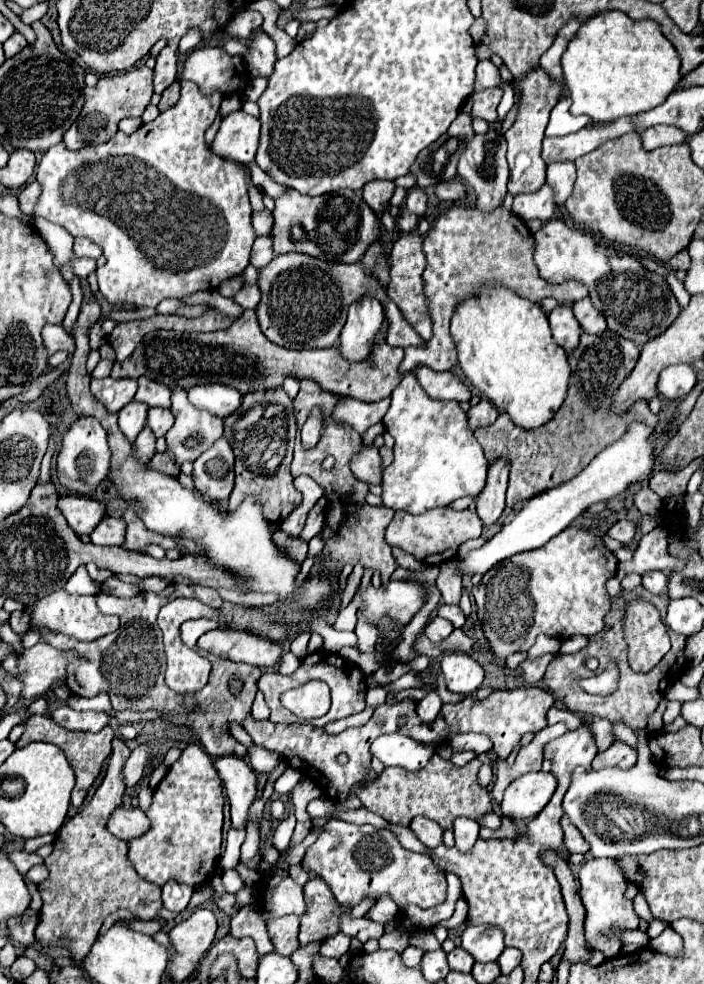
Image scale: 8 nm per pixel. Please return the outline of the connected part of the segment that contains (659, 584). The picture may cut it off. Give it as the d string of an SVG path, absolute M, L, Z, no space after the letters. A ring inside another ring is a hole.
M647 572L643 574L643 586L651 594L667 594L667 578L669 574L665 572Z

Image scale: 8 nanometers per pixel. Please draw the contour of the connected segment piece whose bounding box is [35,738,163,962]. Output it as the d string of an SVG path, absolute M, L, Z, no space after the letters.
M113 738L113 752L103 784L97 788L93 800L61 826L53 842L55 850L45 858L45 866L51 876L39 884L43 908L35 936L43 948L55 944L61 936L71 938L69 950L77 962L87 956L101 924L115 910L129 910L139 920L155 920L163 908L161 888L143 880L135 872L127 858L127 842L115 838L105 828L111 810L121 804L121 796L125 792L123 766L129 754L131 750L127 744L121 738Z

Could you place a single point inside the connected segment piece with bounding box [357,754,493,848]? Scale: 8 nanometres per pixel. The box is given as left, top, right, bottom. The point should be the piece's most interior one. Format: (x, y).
(441, 791)

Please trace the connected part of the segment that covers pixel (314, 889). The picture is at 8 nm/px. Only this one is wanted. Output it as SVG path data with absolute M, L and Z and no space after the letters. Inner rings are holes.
M315 876L305 884L305 902L307 912L301 916L299 932L301 946L315 940L325 940L339 932L339 914L343 912L323 878Z

